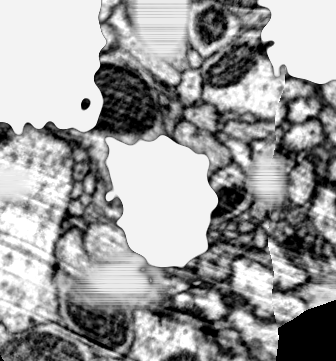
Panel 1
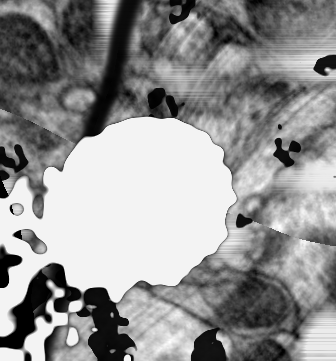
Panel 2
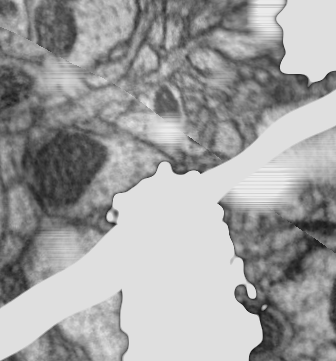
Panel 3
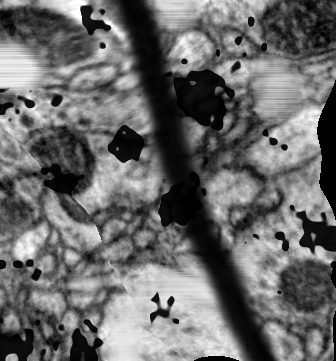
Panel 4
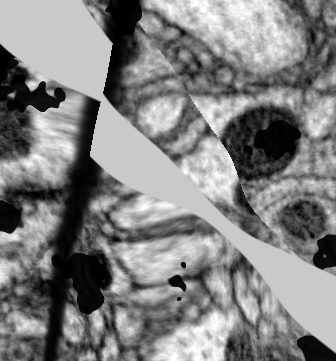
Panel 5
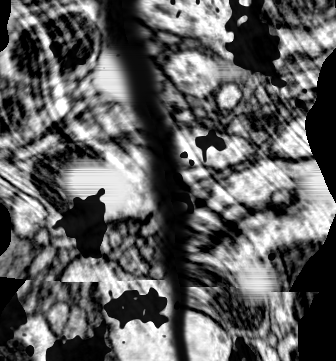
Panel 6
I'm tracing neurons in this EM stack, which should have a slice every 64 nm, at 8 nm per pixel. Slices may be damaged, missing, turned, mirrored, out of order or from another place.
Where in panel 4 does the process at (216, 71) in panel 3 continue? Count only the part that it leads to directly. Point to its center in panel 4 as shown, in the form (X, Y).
(189, 54)

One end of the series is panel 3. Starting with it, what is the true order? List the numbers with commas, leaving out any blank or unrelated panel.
3, 1, 5, 6, 2, 4

